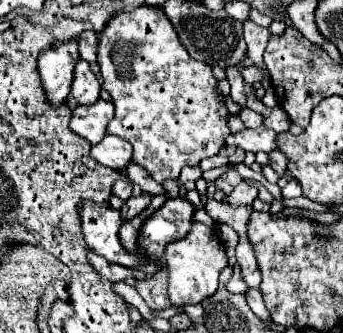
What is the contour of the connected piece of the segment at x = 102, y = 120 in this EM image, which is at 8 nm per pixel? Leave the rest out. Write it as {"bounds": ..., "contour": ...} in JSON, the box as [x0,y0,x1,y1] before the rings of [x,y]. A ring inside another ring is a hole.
{"bounds":[70,99,114,145],"contour":[[[98,99],[94,105],[80,105],[74,109],[70,129],[94,145],[100,143],[100,139],[104,139],[106,127],[112,121],[112,117],[114,105],[110,101]]]}

